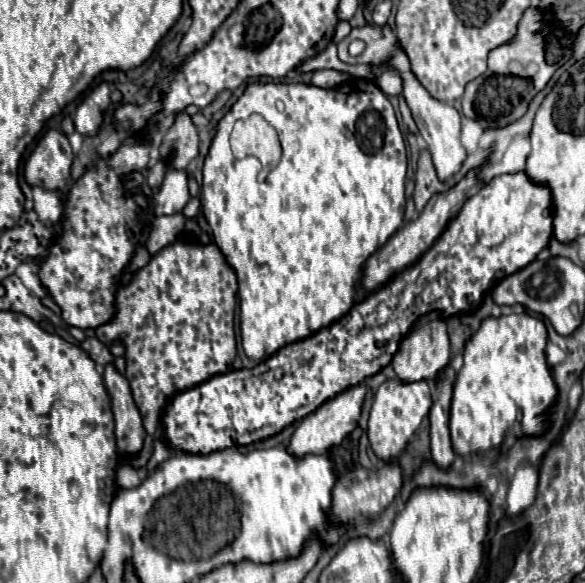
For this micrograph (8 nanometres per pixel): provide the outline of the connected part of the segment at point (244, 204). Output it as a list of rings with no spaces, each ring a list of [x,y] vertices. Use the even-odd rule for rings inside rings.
[[[350,79],[340,83],[340,87],[334,89],[320,89],[316,85],[306,85],[306,83],[250,83],[244,89],[244,97],[240,97],[230,111],[218,121],[216,125],[216,135],[212,139],[212,145],[208,149],[208,155],[204,159],[204,183],[202,183],[202,213],[208,221],[208,225],[212,227],[216,245],[220,247],[220,251],[226,255],[228,263],[234,267],[236,275],[238,275],[238,297],[240,297],[240,335],[242,335],[242,347],[246,351],[246,355],[254,361],[262,361],[266,357],[270,357],[272,353],[276,353],[280,347],[306,339],[308,335],[316,333],[322,327],[328,327],[330,323],[334,323],[336,319],[340,319],[342,315],[346,315],[350,311],[350,307],[356,301],[356,293],[358,293],[358,283],[362,277],[362,265],[364,261],[376,251],[380,249],[390,235],[394,235],[394,231],[402,225],[402,217],[404,217],[404,179],[406,179],[406,147],[404,147],[404,137],[402,131],[398,127],[394,109],[388,101],[388,97],[380,91],[380,87],[370,81],[370,79]],[[250,113],[262,113],[268,123],[278,131],[280,143],[282,143],[282,159],[280,165],[270,171],[270,175],[266,177],[264,183],[260,183],[256,179],[258,175],[258,165],[244,165],[244,159],[236,159],[230,151],[230,127],[220,127],[220,123],[234,123],[238,117],[248,117]]]

